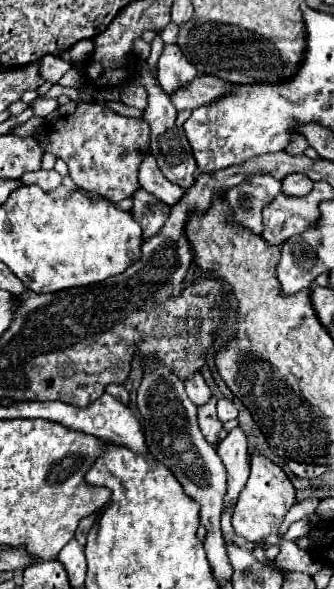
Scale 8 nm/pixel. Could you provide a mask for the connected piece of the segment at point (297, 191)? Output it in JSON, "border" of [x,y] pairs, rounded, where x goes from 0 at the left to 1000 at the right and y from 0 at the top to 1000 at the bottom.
{"border":[[[868,294],[844,304],[844,328],[856,334],[910,334],[922,324],[934,324],[934,304],[922,304],[910,294]]]}

